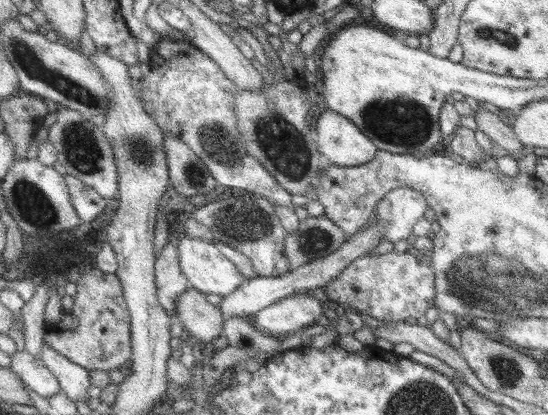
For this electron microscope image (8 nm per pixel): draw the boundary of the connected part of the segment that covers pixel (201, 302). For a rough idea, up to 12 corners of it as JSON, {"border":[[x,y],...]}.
{"border":[[199,290],[179,296],[176,317],[200,346],[224,332],[219,305]]}

